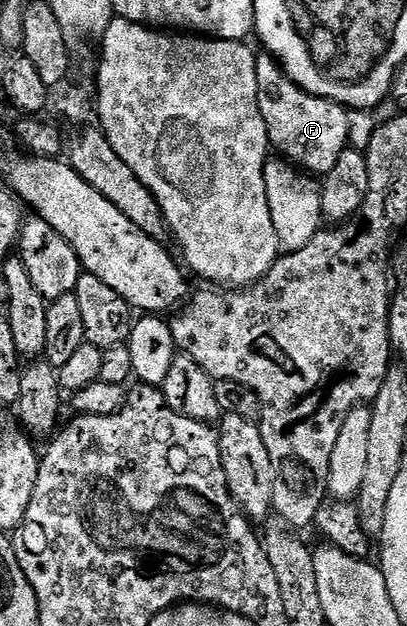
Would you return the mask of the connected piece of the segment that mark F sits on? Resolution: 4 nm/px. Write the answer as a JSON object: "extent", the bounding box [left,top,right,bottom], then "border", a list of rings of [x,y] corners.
{"extent":[255,53,350,176],"border":[[[260,53],[255,65],[258,109],[265,121],[268,143],[305,172],[315,176],[327,175],[350,143],[350,113],[340,104],[301,90],[270,53]]]}

